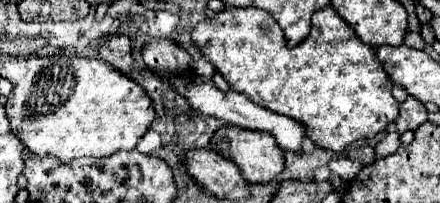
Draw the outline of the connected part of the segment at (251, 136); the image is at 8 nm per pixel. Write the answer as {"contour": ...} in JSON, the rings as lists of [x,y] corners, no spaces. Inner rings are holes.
{"contour":[[[224,125],[220,127],[214,137],[210,139],[210,147],[234,161],[240,171],[242,171],[242,177],[248,181],[248,183],[272,183],[284,169],[284,151],[276,145],[272,133],[264,133],[264,131],[248,131],[248,129],[242,129],[242,127],[236,127],[236,125]]]}

